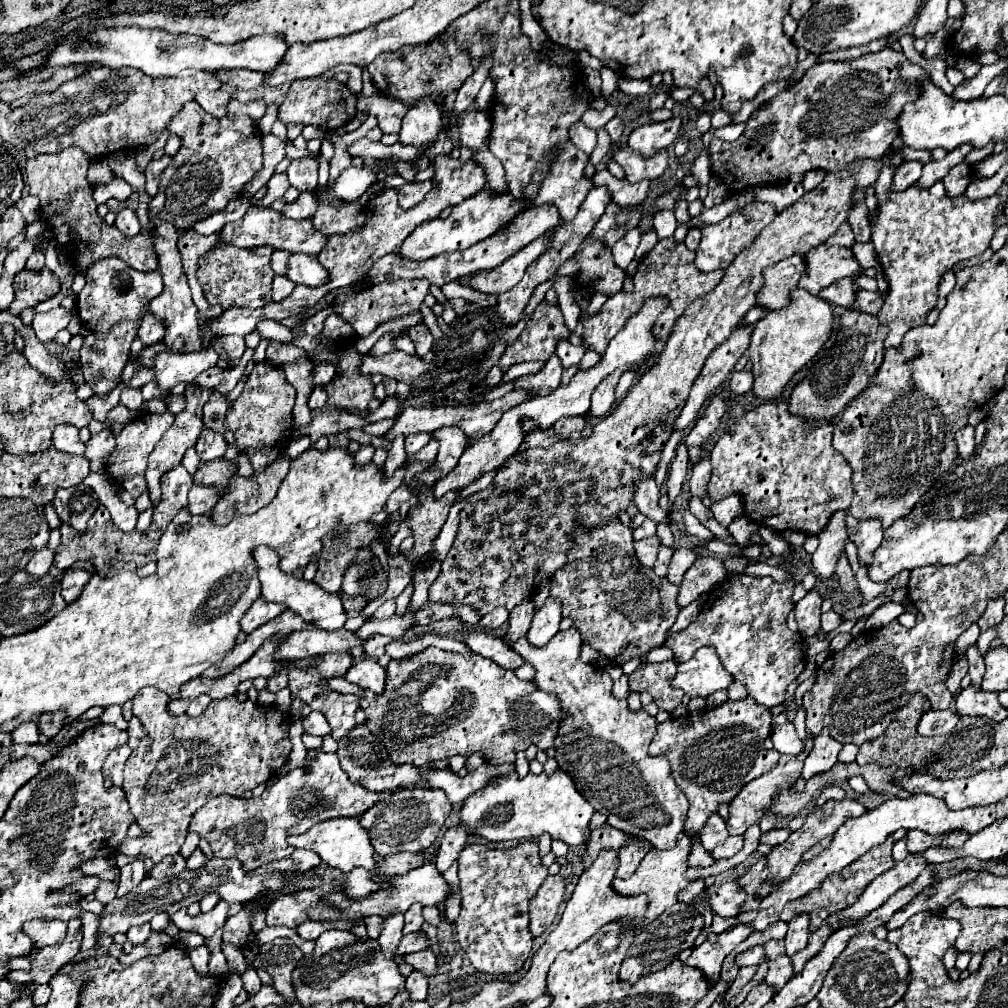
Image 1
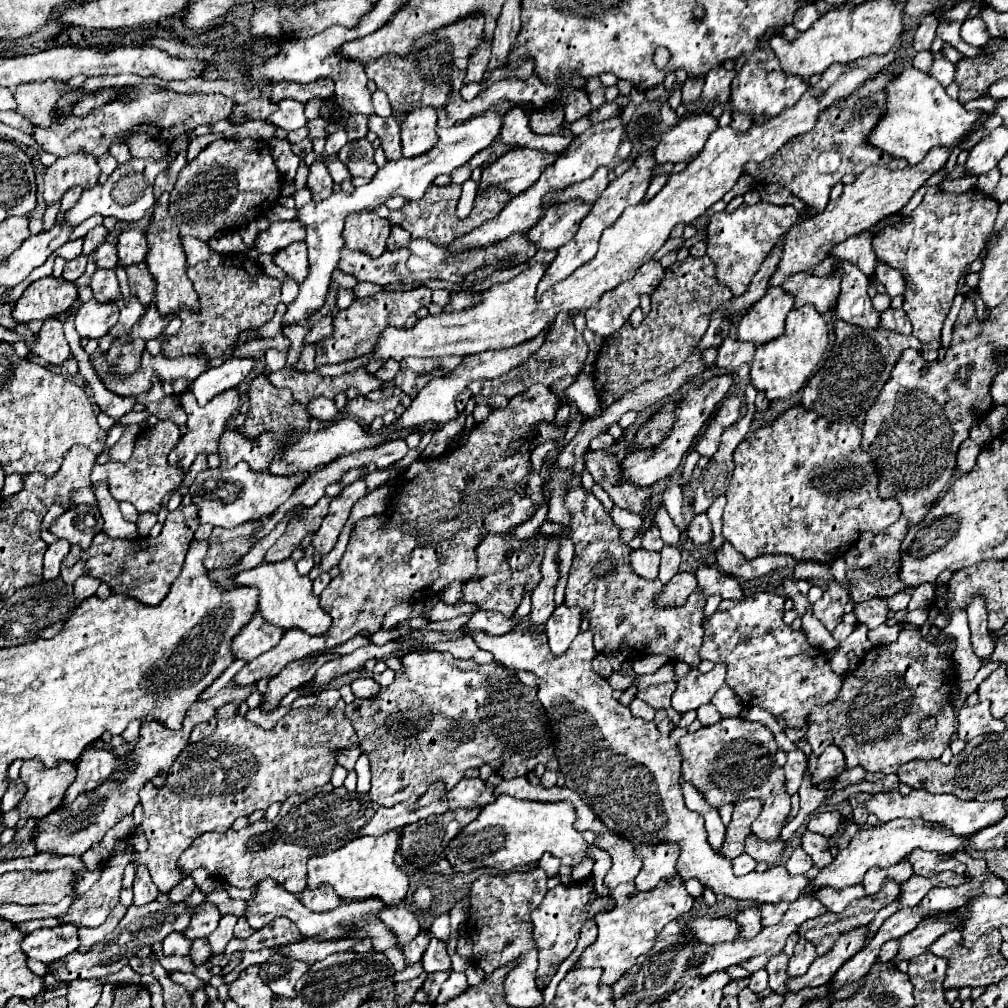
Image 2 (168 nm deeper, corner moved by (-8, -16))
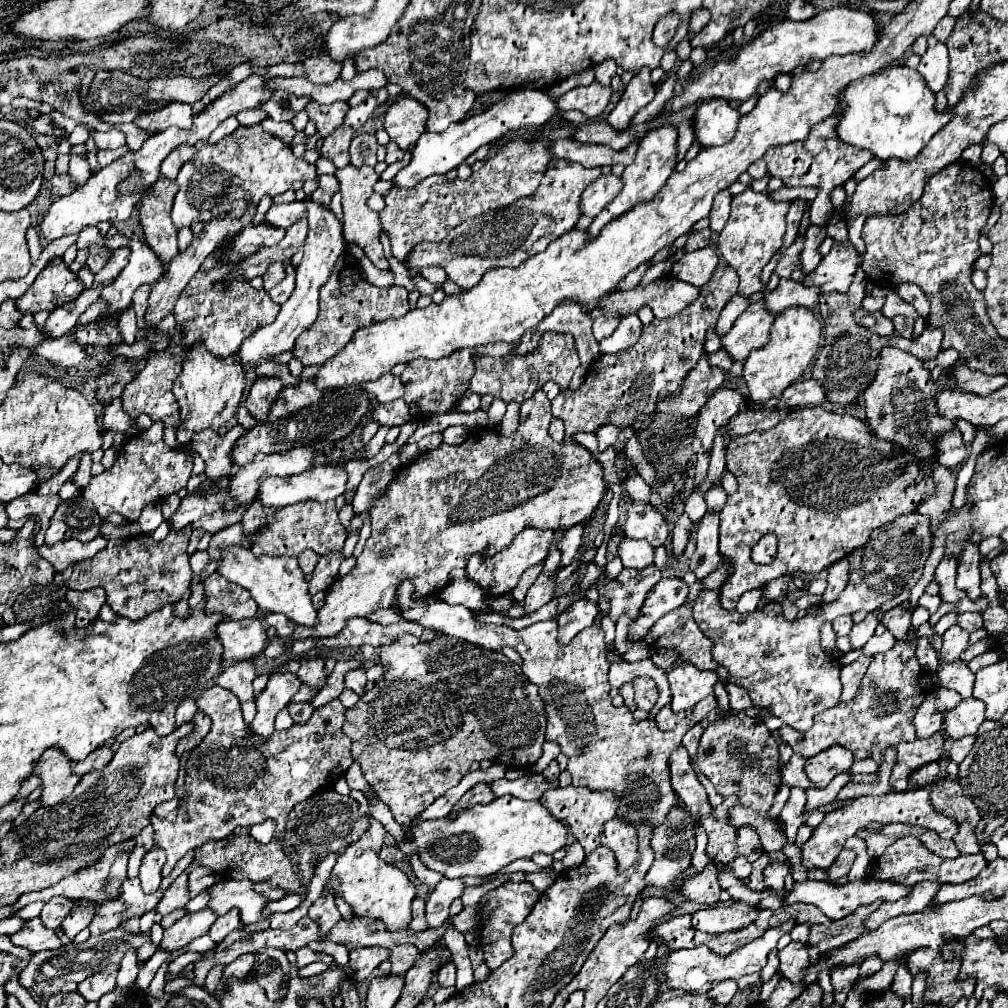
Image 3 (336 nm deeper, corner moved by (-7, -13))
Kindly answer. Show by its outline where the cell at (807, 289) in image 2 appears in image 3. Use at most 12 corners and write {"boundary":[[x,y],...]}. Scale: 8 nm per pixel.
{"boundary":[[781,279],[765,295],[771,313],[795,305],[813,307],[821,291],[801,281]]}

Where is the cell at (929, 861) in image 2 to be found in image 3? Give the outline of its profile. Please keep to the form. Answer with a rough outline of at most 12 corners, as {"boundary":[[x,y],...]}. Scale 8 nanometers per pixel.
{"boundary":[[915,835],[871,865],[877,879],[963,883],[987,865],[981,853],[943,859]]}

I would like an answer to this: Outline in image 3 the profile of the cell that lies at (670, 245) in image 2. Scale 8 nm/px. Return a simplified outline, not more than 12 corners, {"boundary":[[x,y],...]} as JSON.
{"boundary":[[639,265],[631,275],[623,279],[617,289],[633,289],[643,279],[651,265]]}

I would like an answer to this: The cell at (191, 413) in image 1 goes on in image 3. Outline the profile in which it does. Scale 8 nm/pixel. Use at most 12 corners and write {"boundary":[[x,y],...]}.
{"boundary":[[189,349],[173,393],[189,443],[237,413],[245,373],[235,355]]}

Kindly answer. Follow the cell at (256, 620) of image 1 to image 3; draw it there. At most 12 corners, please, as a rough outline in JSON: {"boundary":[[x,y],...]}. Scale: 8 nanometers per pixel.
{"boundary":[[259,617],[223,621],[227,661],[253,659],[269,643]]}

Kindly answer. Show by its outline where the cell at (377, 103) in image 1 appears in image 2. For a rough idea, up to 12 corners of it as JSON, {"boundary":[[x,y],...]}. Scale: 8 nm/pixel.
{"boundary":[[370,116],[388,160],[402,158],[400,122],[394,116]]}

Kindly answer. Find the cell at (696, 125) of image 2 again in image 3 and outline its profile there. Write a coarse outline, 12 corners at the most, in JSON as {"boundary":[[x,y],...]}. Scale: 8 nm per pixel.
{"boundary":[[709,99],[693,113],[695,141],[719,147],[731,141],[739,111]]}

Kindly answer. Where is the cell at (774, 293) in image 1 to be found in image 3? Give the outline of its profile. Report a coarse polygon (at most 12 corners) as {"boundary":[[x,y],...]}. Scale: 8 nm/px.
{"boundary":[[751,303],[721,339],[735,361],[767,345],[775,315]]}

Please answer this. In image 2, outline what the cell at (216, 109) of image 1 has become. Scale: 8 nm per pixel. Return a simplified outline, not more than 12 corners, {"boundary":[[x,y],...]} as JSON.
{"boundary":[[268,96],[236,106],[232,116],[246,112],[250,120],[268,120],[278,104]]}

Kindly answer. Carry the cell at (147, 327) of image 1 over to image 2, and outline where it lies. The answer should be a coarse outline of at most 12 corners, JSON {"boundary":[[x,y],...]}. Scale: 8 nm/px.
{"boundary":[[248,254],[190,266],[200,312],[162,344],[168,358],[220,358],[270,322],[280,280]]}

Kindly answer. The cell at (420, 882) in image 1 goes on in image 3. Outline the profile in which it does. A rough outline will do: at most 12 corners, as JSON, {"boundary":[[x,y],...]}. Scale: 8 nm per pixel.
{"boundary":[[219,881],[211,891],[209,909],[225,915],[231,907],[243,925],[261,919],[269,899],[255,883]]}

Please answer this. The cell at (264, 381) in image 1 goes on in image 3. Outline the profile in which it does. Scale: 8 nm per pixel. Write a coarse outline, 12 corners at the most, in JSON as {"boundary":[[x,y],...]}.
{"boundary":[[259,377],[245,399],[247,411],[267,421],[283,385]]}

